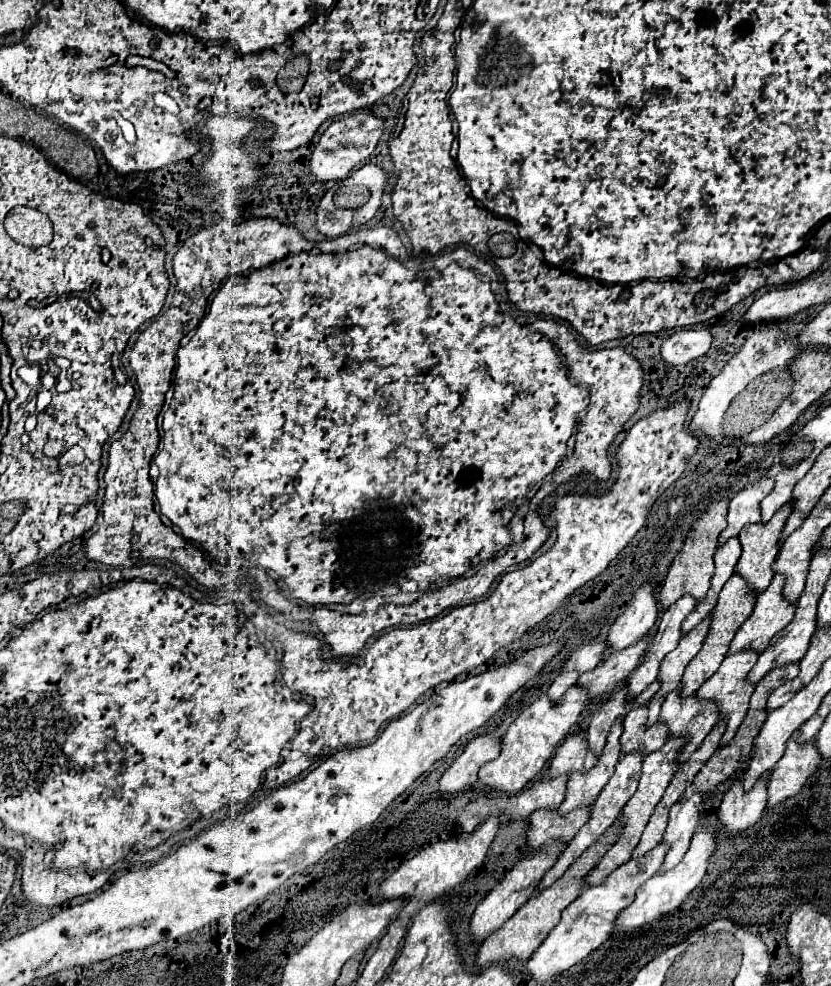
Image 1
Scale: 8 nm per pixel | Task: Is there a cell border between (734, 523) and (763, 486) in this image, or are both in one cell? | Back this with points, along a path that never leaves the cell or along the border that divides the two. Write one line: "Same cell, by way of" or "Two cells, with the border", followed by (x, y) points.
Same cell, by way of (743, 514)

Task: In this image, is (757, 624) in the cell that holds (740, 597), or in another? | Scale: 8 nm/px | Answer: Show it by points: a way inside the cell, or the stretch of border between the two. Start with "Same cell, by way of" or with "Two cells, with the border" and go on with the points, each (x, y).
Two cells, with the border (728, 654), (737, 630), (749, 619), (749, 616), (755, 609), (758, 593)

